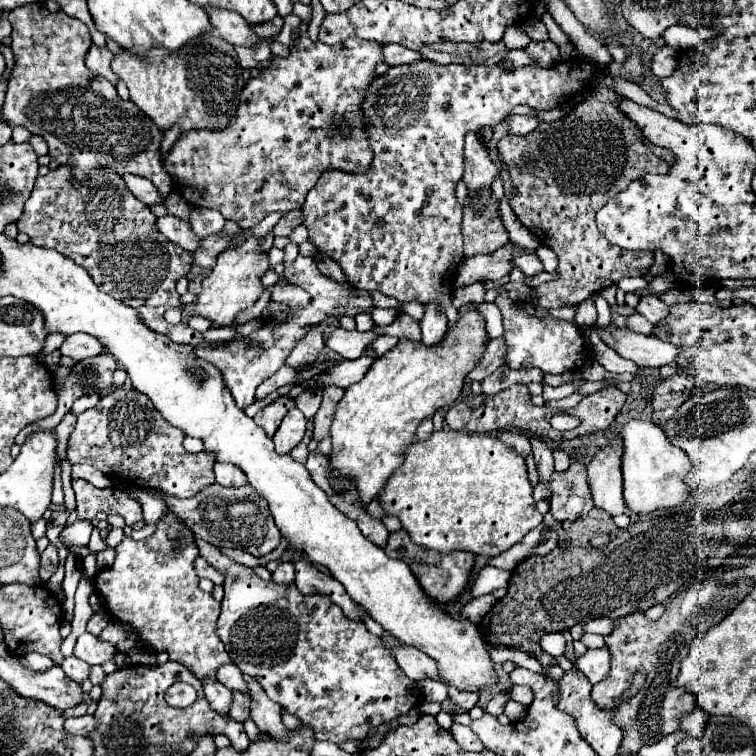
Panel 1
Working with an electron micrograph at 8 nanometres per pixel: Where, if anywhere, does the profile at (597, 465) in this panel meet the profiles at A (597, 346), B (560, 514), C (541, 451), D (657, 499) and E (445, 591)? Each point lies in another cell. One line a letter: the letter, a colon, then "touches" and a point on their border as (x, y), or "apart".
A: apart
B: touches (588, 482)
C: apart
D: touches (621, 468)
E: apart

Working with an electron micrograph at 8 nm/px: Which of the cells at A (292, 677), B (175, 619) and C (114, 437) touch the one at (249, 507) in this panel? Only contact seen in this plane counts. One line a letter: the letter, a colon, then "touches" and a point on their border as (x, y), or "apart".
A: touches (208, 542)
B: touches (182, 522)
C: touches (187, 497)

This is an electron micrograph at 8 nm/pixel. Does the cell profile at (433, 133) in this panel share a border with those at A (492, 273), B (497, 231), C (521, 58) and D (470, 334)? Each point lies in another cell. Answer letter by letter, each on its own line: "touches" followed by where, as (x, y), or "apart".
A: touches (456, 273)
B: touches (461, 231)
C: touches (525, 66)
D: touches (455, 321)

